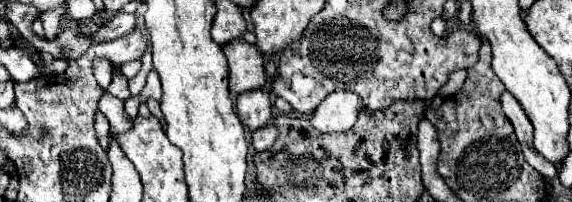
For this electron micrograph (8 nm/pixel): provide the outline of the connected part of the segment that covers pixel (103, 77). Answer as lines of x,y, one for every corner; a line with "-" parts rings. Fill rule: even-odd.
95,58
93,60
93,74
95,74
95,80
97,84
107,90
109,82
111,82
111,62
105,60
105,58

